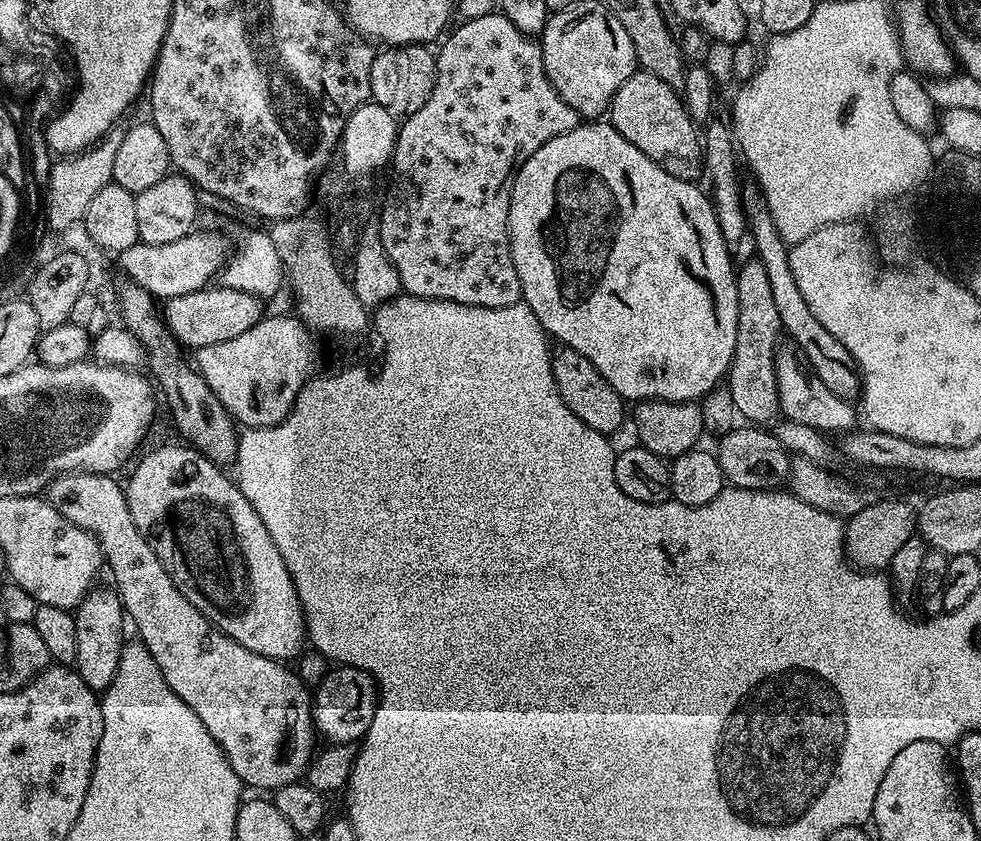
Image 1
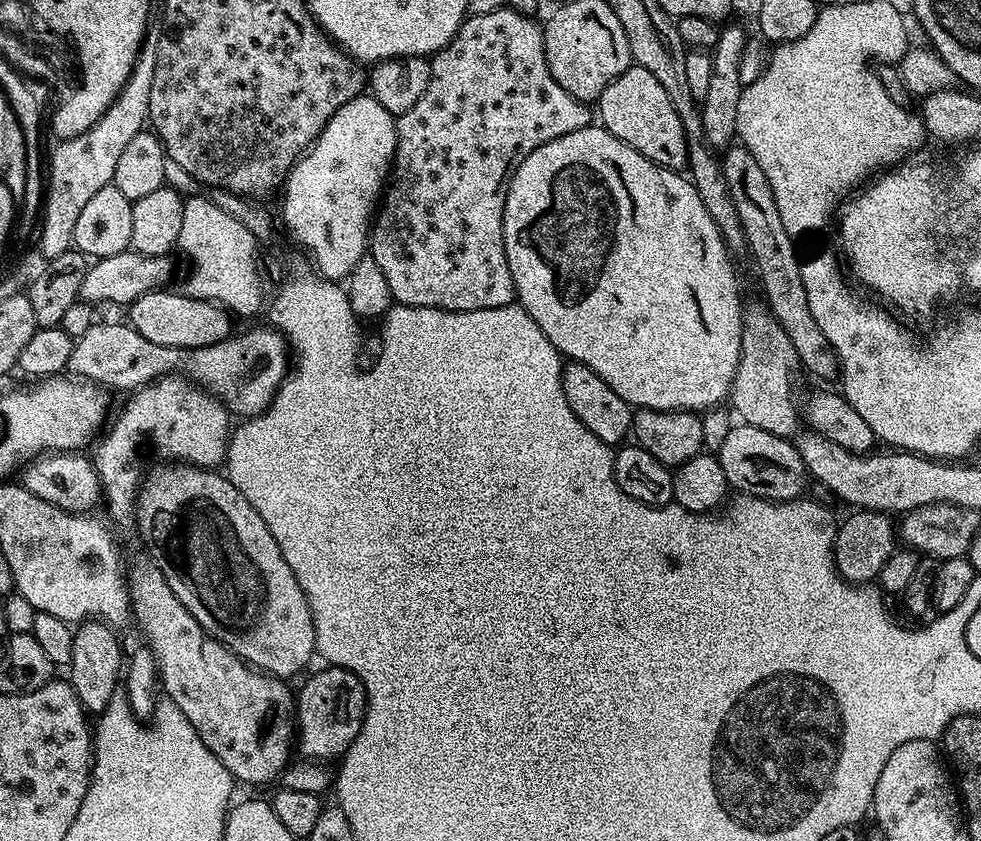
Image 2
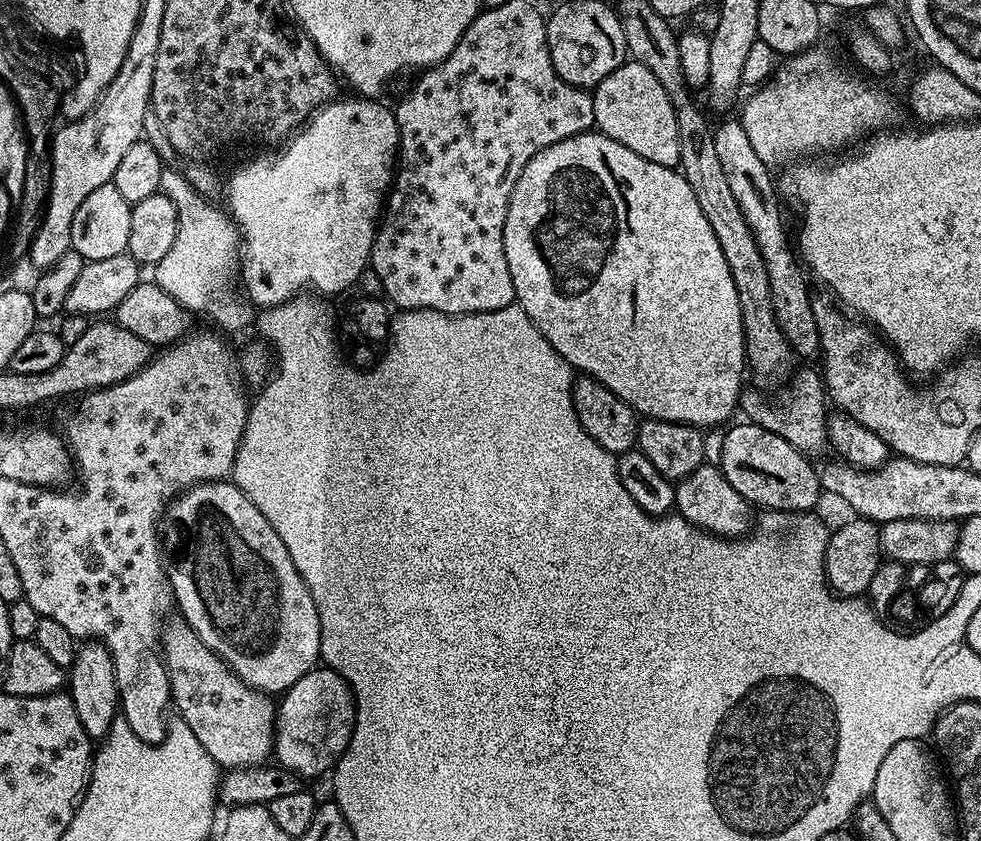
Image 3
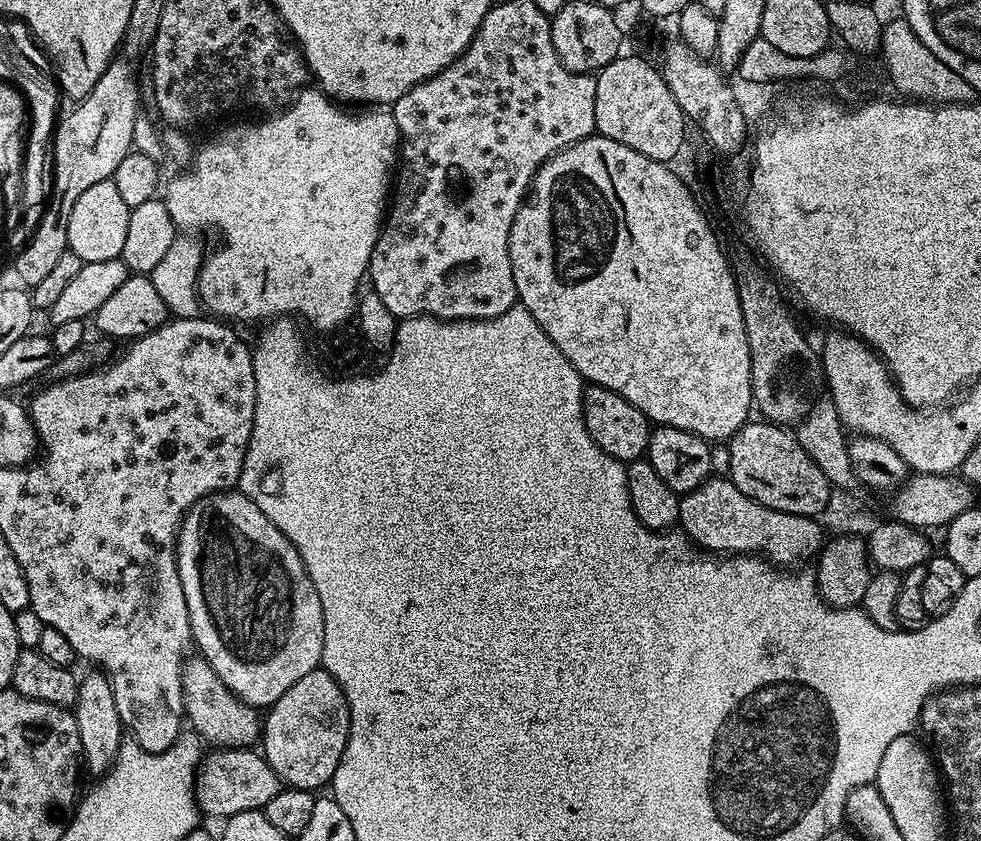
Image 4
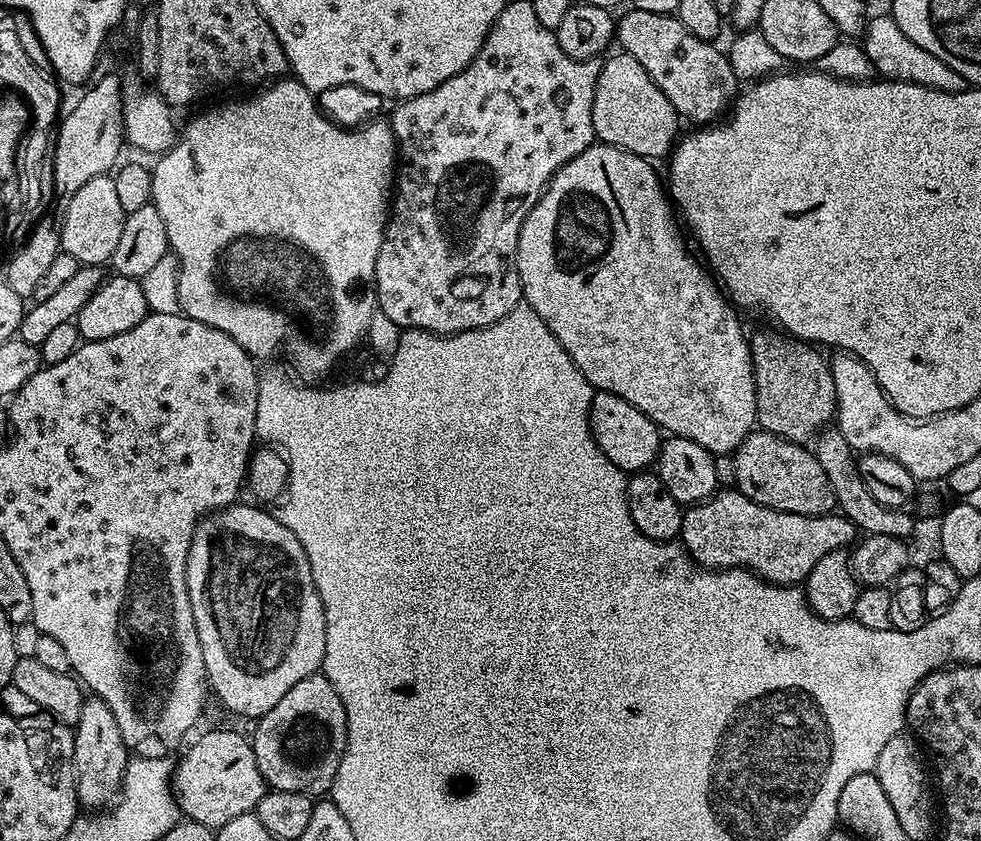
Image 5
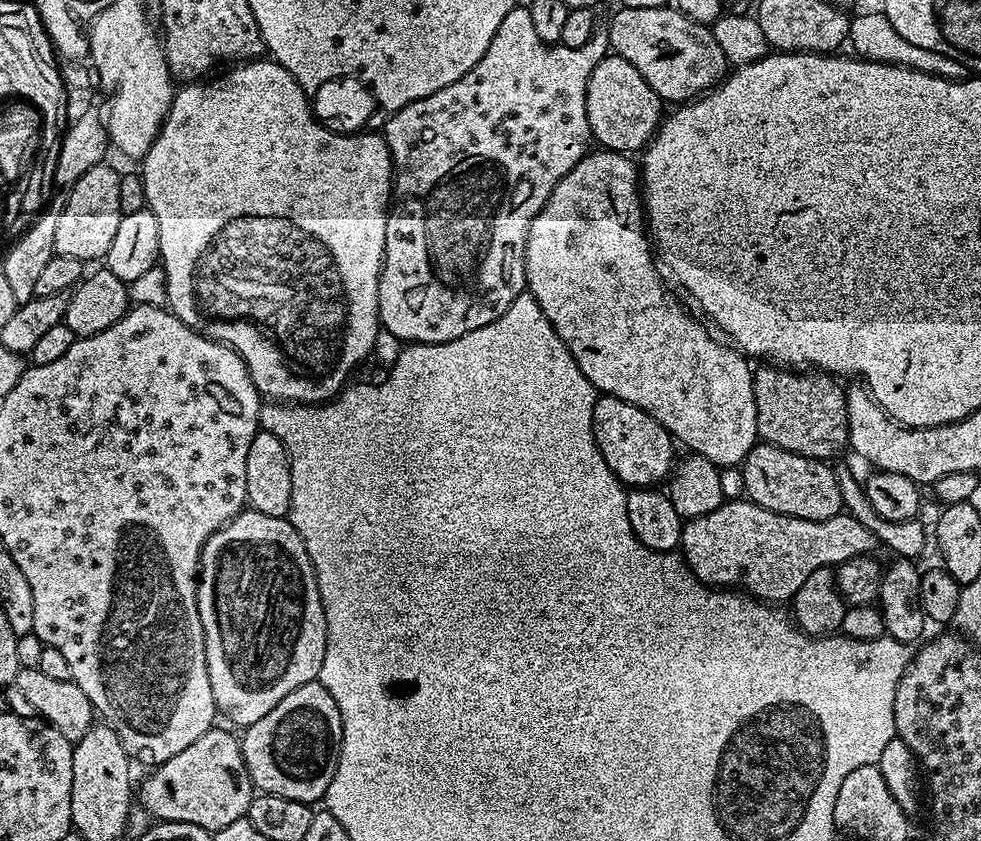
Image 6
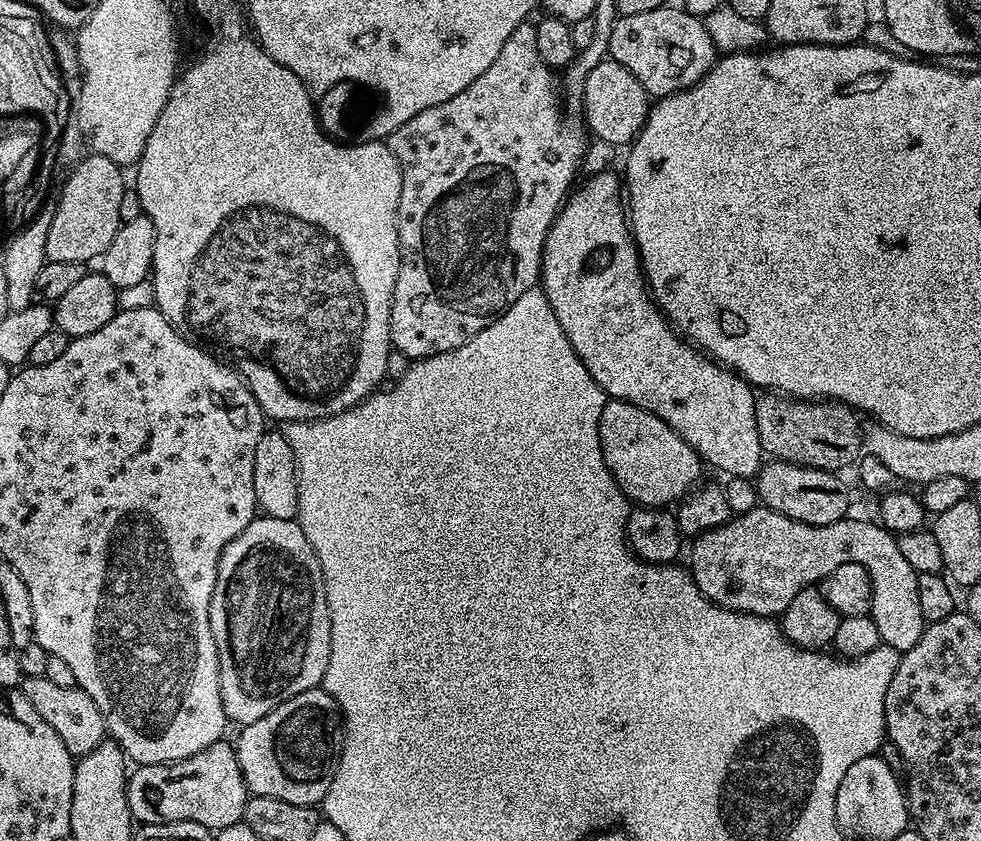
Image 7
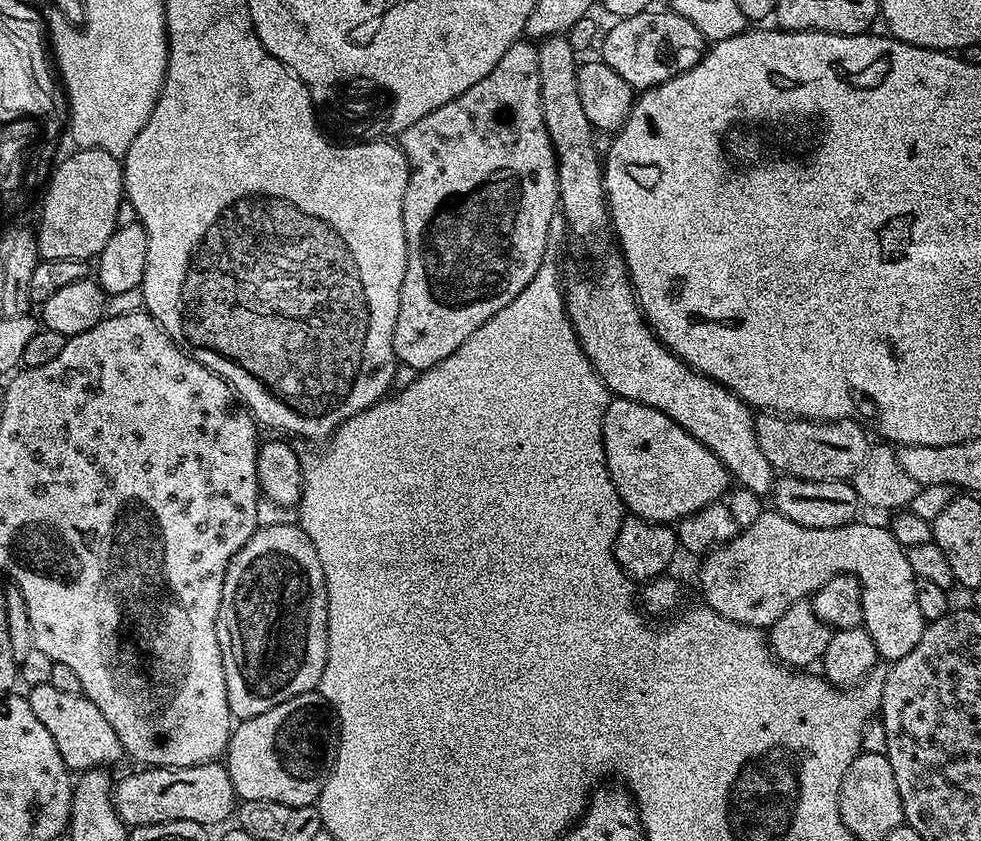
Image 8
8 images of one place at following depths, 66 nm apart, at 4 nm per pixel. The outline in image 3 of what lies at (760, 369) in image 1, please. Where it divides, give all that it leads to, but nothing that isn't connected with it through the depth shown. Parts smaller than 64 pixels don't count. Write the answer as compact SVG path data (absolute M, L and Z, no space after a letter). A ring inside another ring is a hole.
M819 371L798 373L789 382L788 389L785 390L780 404L771 404L760 392L745 391L740 397L739 407L742 412L744 408L745 414L748 415L745 417L751 423L778 434L809 458L817 458L816 456L822 455L824 451L829 451L828 417L830 404L826 399L826 385Z

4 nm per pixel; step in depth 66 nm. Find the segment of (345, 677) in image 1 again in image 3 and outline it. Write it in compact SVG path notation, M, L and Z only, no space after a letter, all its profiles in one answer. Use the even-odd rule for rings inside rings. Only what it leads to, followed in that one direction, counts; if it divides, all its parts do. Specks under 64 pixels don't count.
M312 668L279 697L274 741L275 763L301 778L331 773L340 761L340 753L348 749L354 725L356 697L352 694L351 686L333 668Z

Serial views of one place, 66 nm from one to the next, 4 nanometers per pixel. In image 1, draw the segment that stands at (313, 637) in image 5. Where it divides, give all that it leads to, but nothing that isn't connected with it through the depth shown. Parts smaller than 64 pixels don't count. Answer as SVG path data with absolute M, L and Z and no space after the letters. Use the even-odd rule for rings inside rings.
M164 444L146 453L129 474L126 495L134 526L150 542L150 550L158 554L174 586L221 632L246 646L246 650L271 660L288 662L291 656L299 657L306 644L304 611L270 530L266 530L262 518L254 514L254 506L246 502L235 479L229 473L227 476L221 465L207 460L195 448L180 444Z

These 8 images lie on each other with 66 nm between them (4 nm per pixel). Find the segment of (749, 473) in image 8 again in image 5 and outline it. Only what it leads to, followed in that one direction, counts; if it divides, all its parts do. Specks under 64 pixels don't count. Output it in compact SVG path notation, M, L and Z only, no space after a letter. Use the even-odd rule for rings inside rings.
M593 142L589 148L582 150L582 154L570 158L570 162L563 164L552 175L552 180L540 195L539 202L532 207L530 214L526 214L526 222L522 222L522 230L518 234L516 265L522 300L531 306L538 318L542 318L542 322L546 322L546 326L550 326L550 334L558 338L566 354L570 354L574 366L582 370L584 377L592 383L593 389L618 394L618 398L642 410L642 414L646 414L646 418L654 421L657 428L668 436L690 438L690 442L698 442L698 446L713 454L732 454L757 427L756 383L752 373L750 340L746 332L744 336L744 328L736 317L737 309L722 291L713 273L699 259L696 261L688 253L688 248L680 237L681 225L666 195L661 173L659 176L648 164L651 163L643 156L635 156L609 144Z

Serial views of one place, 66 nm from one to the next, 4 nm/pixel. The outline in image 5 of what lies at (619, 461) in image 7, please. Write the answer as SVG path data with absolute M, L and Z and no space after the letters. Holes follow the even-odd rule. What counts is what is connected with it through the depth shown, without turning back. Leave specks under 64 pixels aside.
M593 391L590 410L588 411L588 428L592 431L594 442L618 466L625 474L635 474L651 469L660 455L662 443L661 429L642 410L630 406L618 394L609 392Z

